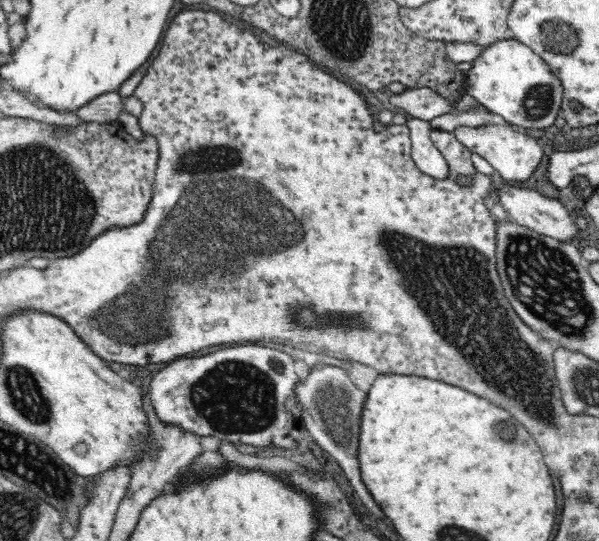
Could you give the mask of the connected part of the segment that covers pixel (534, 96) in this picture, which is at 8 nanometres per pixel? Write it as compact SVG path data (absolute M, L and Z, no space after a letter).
M515 38L500 40L484 48L482 53L470 63L472 67L463 74L464 90L480 102L484 109L492 114L500 115L512 127L545 129L550 127L558 117L558 110L561 109L563 100L563 85L547 63L528 45L520 43Z

